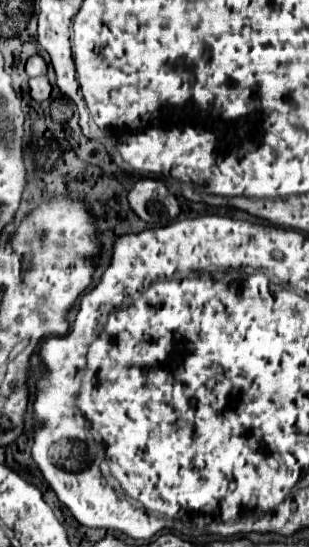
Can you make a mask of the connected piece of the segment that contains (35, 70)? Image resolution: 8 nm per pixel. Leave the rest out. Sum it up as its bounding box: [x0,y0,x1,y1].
[27,55,47,77]

